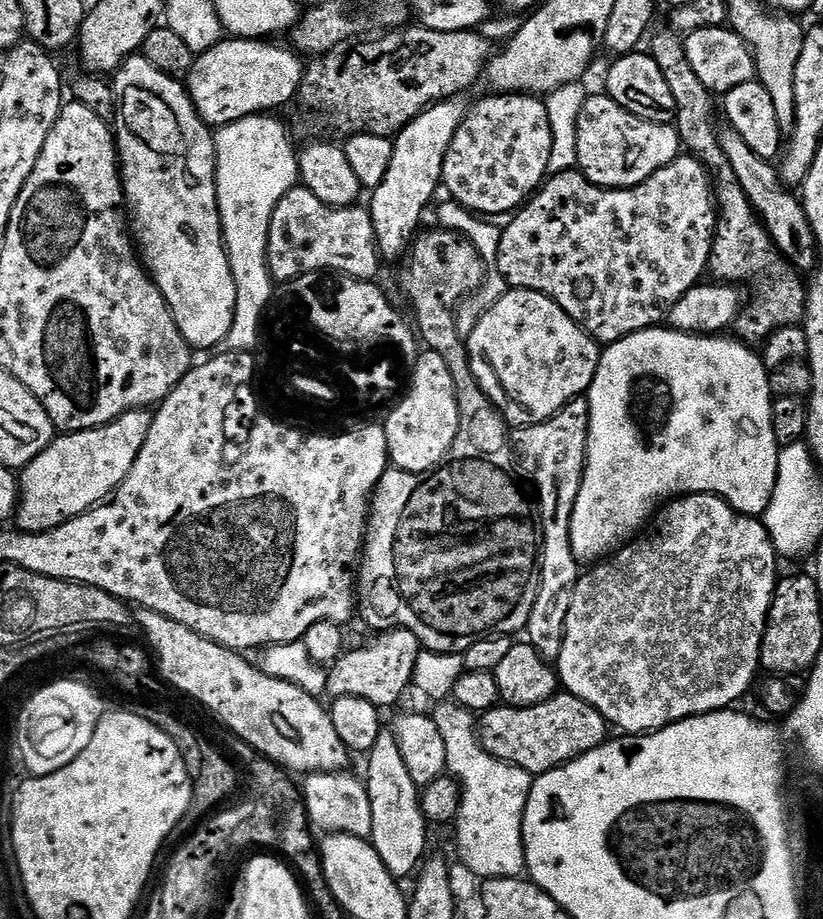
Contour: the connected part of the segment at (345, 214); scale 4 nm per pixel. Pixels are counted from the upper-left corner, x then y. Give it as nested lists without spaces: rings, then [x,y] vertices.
[[[303,186],[287,192],[278,202],[270,222],[268,235],[268,268],[273,281],[299,281],[313,274],[343,274],[353,278],[375,281],[376,271],[382,265],[376,235],[372,225],[371,211],[351,208],[331,208],[323,204]]]

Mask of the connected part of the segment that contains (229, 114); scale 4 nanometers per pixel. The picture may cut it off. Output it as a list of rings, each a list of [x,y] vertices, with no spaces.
[[[224,38],[219,44],[214,45],[212,49],[208,49],[195,57],[192,70],[186,77],[186,83],[188,83],[186,92],[187,95],[192,97],[192,106],[195,115],[199,117],[199,119],[201,116],[201,118],[204,119],[201,121],[203,121],[205,125],[223,126],[225,124],[232,124],[235,122],[235,120],[241,120],[247,116],[255,116],[257,114],[267,113],[269,110],[276,110],[272,108],[280,108],[283,106],[283,104],[290,103],[291,100],[295,101],[300,91],[300,84],[303,82],[303,78],[305,76],[305,67],[305,61],[301,59],[301,57],[297,55],[297,53],[293,51],[291,47],[285,46],[285,48],[275,48],[275,46],[272,45],[272,42],[265,42],[263,39],[241,40],[239,38]]]

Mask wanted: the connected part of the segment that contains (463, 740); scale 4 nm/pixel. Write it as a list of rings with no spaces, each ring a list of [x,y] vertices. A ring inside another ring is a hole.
[[[450,700],[441,701],[433,708],[435,708],[432,710],[433,720],[441,731],[442,742],[446,745],[447,773],[458,781],[461,787],[460,806],[454,828],[458,832],[458,844],[467,868],[480,880],[494,877],[521,877],[527,867],[522,826],[526,802],[529,800],[534,779],[532,774],[494,758],[485,750],[480,742],[478,722],[473,713],[460,708]]]

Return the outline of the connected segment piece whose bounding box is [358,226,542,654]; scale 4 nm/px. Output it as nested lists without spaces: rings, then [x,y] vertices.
[[[436,226],[433,232],[421,231],[413,239],[406,255],[403,257],[400,268],[400,288],[412,299],[412,312],[416,315],[414,328],[427,351],[438,354],[446,361],[450,369],[450,378],[454,378],[454,390],[458,398],[458,434],[450,446],[448,455],[443,464],[437,464],[429,472],[404,472],[392,466],[382,474],[376,483],[376,491],[370,500],[370,515],[366,520],[366,543],[362,549],[362,563],[358,568],[358,612],[364,615],[364,620],[372,628],[377,628],[377,633],[391,632],[394,628],[405,628],[414,638],[418,638],[421,649],[430,652],[455,652],[462,654],[474,642],[487,636],[512,636],[516,632],[523,633],[528,626],[530,610],[534,610],[536,595],[540,589],[538,583],[538,557],[542,551],[542,529],[538,519],[537,509],[528,501],[526,493],[520,489],[521,477],[518,475],[518,464],[514,459],[510,443],[510,425],[490,402],[490,398],[478,386],[474,378],[474,370],[470,366],[467,343],[462,339],[460,331],[456,328],[458,305],[463,296],[468,296],[484,280],[486,261],[480,256],[480,251],[459,232],[449,232],[443,226]]]

